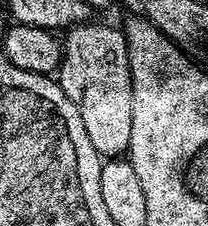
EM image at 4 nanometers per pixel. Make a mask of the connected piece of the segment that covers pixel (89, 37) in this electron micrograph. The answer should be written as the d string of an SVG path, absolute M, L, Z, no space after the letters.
M90 21L68 28L63 39L59 64L59 82L63 93L79 109L83 129L91 137L97 154L102 157L121 157L129 150L131 141L131 105L133 78L127 57L124 30Z

